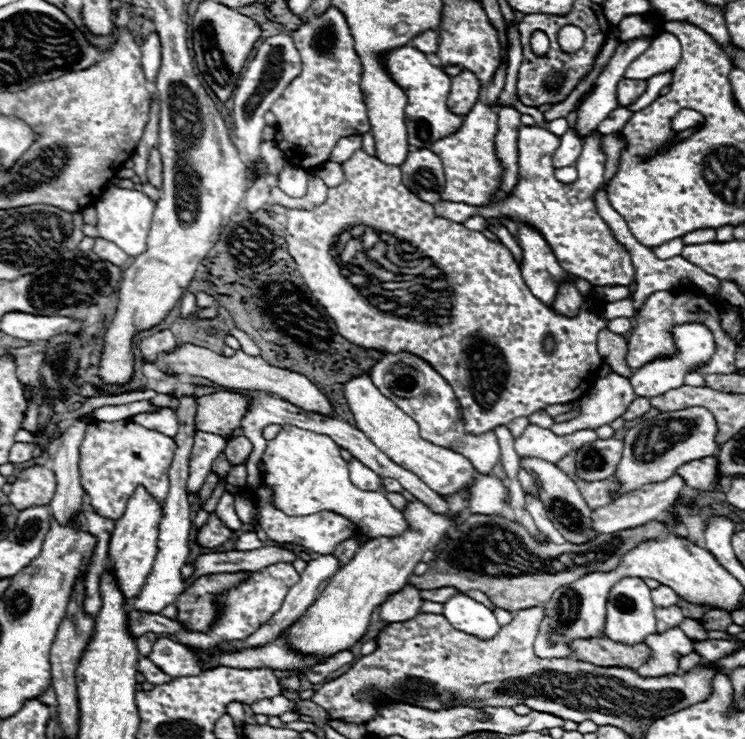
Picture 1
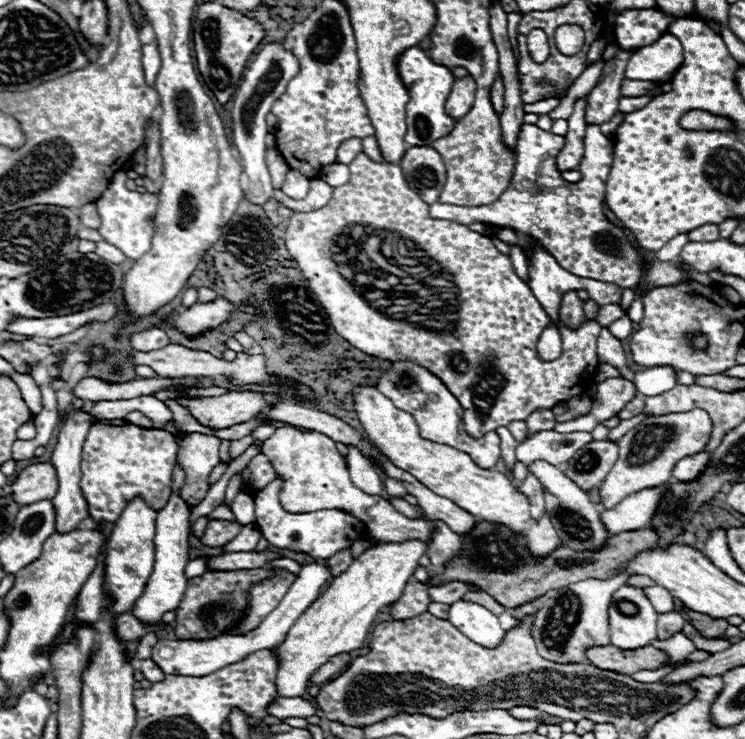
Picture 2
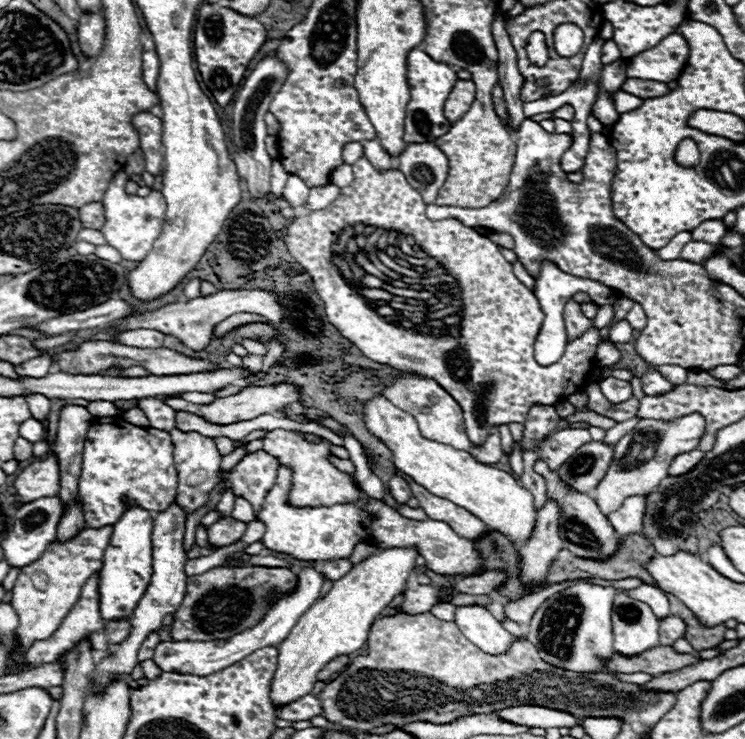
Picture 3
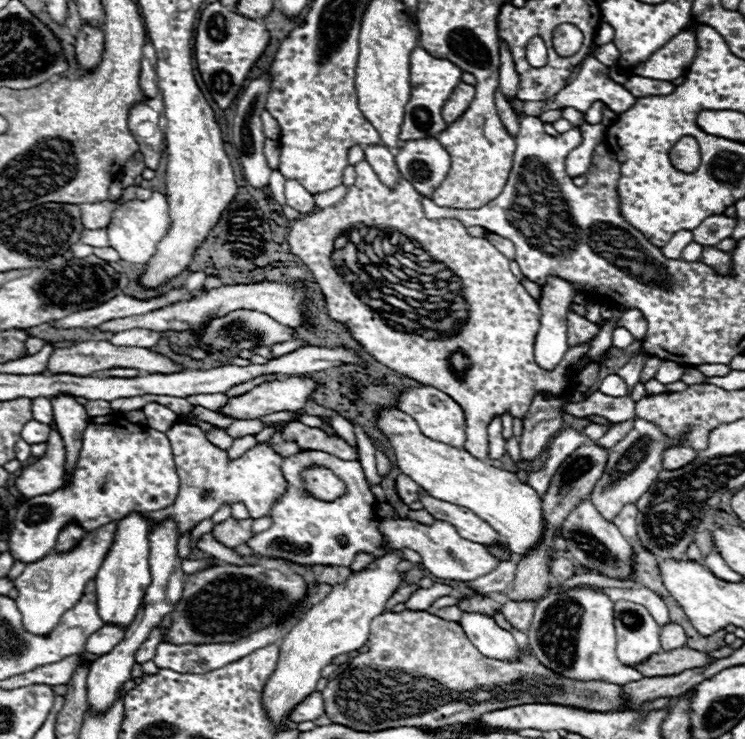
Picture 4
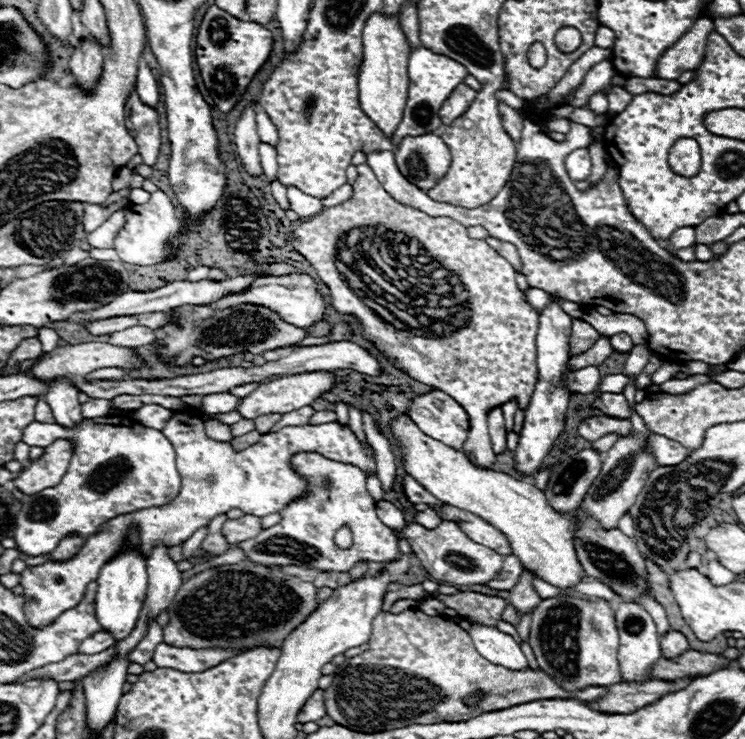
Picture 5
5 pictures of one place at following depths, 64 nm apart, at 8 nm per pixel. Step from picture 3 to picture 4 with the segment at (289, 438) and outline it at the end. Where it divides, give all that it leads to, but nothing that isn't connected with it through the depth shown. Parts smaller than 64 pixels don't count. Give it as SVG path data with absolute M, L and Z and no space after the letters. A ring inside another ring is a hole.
M276 432L270 440L268 440L268 444L274 448L274 452L278 452L282 458L288 458L288 456L292 456L292 454L298 454L298 452L302 452L302 448L296 444L296 442L292 442L292 440L282 440L282 434L280 432ZM310 466L302 470L302 482L304 490L310 492L318 500L336 500L342 494L346 494L346 484L328 468L324 466Z

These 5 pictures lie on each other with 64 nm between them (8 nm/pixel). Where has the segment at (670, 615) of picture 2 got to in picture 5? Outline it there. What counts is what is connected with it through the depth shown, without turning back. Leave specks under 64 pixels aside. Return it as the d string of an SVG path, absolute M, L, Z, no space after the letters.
M676 630L666 632L660 638L660 644L662 644L664 656L678 656L680 652L684 652L684 648L690 648L686 642L686 636L682 632L676 632Z

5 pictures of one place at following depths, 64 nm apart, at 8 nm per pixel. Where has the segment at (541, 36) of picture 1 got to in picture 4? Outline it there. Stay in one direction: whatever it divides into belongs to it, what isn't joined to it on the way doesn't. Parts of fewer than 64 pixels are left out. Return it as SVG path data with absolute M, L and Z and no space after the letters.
M540 36L530 38L530 42L526 46L526 58L532 66L544 66L546 64L546 46L544 46L544 40Z

